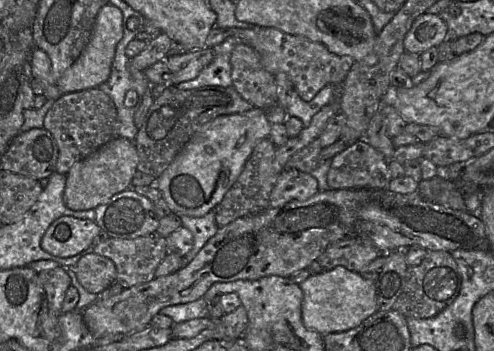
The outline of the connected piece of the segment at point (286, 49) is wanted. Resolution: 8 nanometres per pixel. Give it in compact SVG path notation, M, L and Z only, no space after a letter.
M214 26L205 40L205 47L213 48L229 37L238 38L252 47L259 55L262 66L270 74L286 73L293 84L293 89L305 102L311 101L326 85L340 86L350 68L349 58L341 58L331 53L323 44L275 28L254 26L251 29L221 29Z

